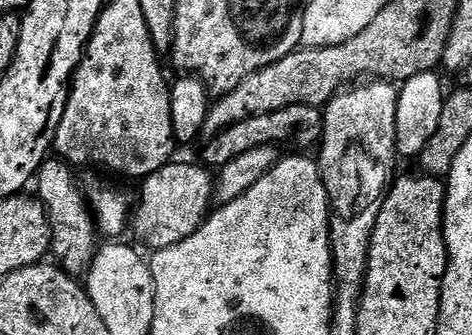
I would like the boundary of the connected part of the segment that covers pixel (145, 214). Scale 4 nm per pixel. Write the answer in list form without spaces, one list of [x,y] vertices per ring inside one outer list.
[[[172,160],[157,172],[153,172],[149,177],[142,179],[143,191],[139,194],[139,206],[137,202],[133,210],[133,230],[135,226],[136,236],[145,245],[151,246],[152,251],[164,250],[181,240],[185,240],[193,232],[197,232],[208,217],[213,206],[213,174],[206,165],[198,165],[194,166],[191,162]]]

